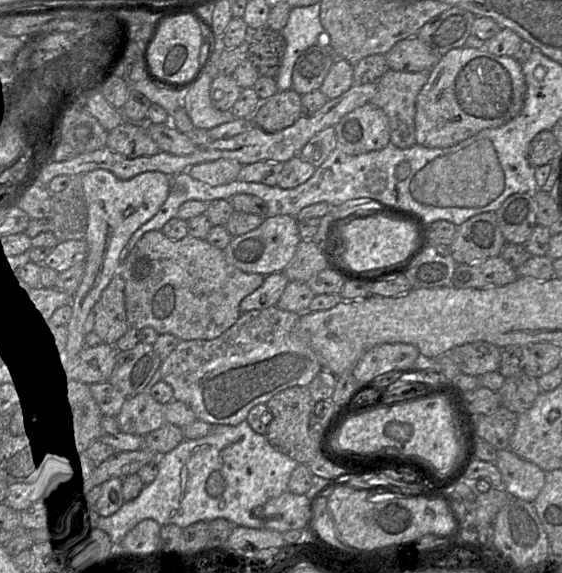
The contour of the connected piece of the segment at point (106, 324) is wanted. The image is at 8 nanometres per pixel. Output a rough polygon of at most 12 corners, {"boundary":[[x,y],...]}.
{"boundary":[[116,273],[93,307],[90,332],[106,345],[126,334]]}

